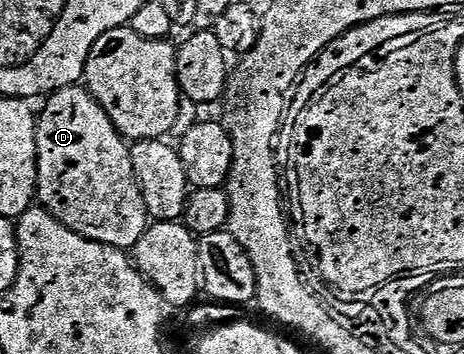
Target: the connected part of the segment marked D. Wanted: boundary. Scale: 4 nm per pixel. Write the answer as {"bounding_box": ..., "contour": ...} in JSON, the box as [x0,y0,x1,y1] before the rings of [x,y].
{"bounding_box":[35,85,149,249],"contour":[[[79,85],[63,87],[60,91],[54,92],[46,100],[47,104],[40,110],[37,115],[37,126],[35,128],[35,157],[37,160],[37,199],[43,210],[47,211],[58,223],[63,223],[71,231],[76,231],[81,237],[92,239],[98,243],[104,243],[110,247],[120,249],[133,249],[137,241],[146,233],[149,226],[149,216],[147,206],[143,200],[143,194],[139,188],[139,183],[135,179],[135,170],[131,160],[131,147],[128,140],[124,139],[115,127],[111,124],[111,118],[99,108],[99,103],[93,98],[90,91]]]}

